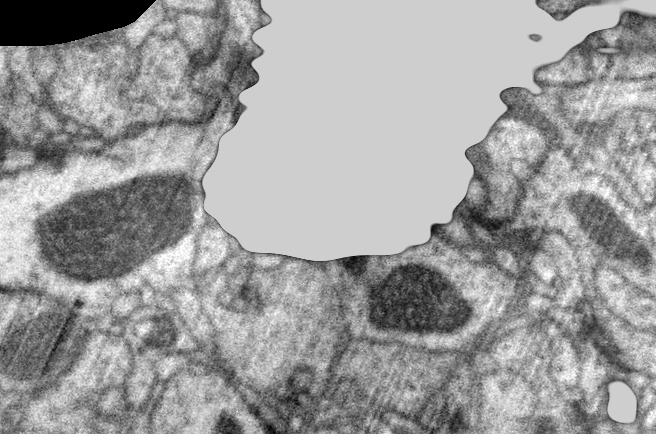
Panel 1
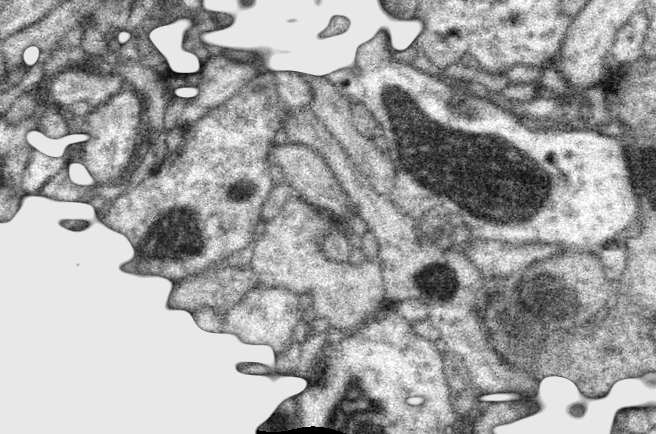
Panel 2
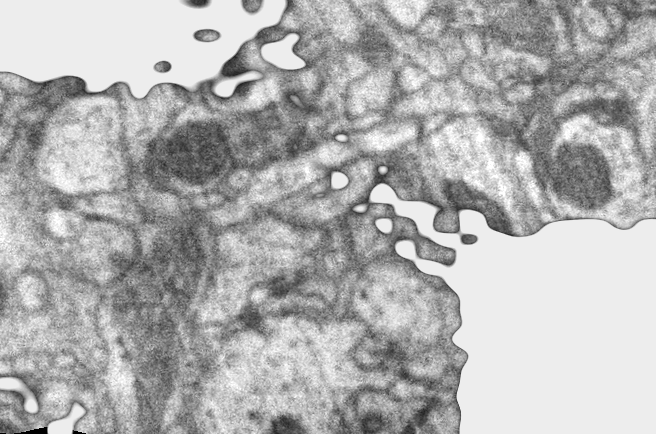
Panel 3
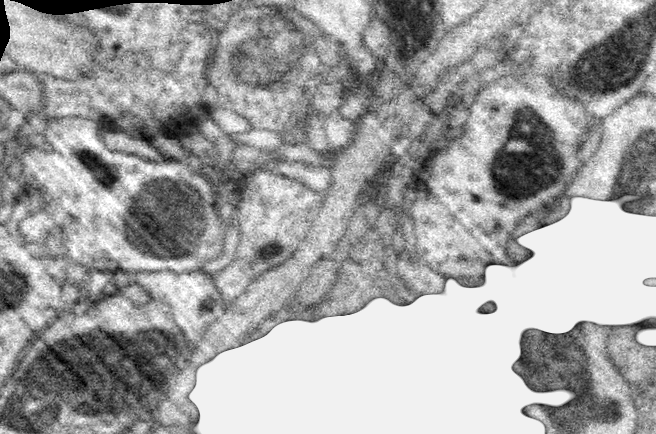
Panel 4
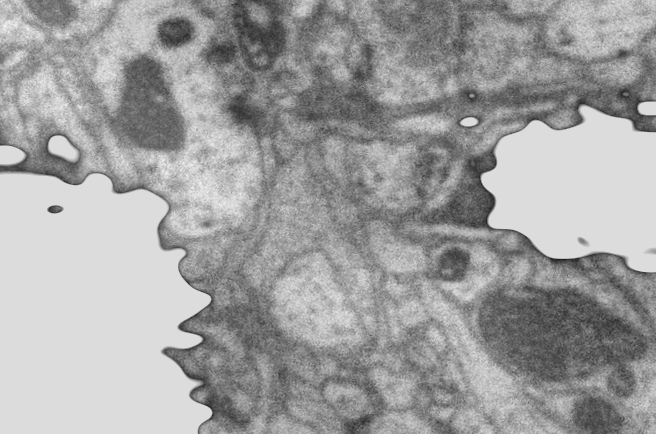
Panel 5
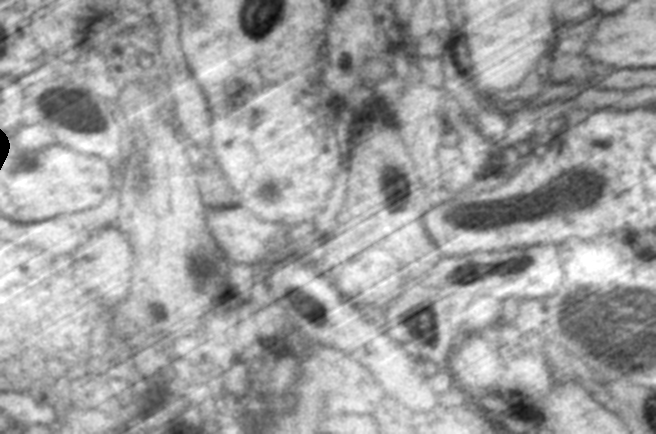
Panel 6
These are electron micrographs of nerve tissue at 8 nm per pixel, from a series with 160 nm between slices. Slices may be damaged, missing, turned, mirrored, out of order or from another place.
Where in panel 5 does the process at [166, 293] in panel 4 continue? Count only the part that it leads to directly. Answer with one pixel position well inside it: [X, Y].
[480, 269]

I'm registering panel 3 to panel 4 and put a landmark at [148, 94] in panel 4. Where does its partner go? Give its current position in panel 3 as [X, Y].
[613, 59]

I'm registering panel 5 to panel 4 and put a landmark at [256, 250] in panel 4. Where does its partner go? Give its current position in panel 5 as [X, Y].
[412, 211]

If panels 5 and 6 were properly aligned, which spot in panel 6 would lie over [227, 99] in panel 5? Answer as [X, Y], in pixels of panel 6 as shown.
[313, 81]

